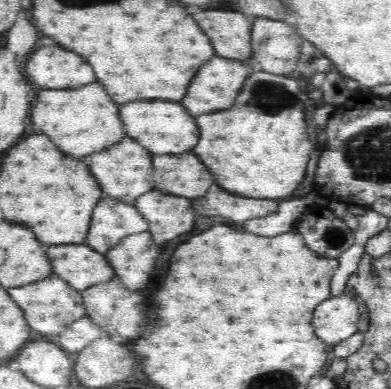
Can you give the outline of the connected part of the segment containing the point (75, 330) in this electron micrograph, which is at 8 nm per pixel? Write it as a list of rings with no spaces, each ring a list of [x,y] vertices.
[[[84,315],[69,323],[57,336],[59,347],[73,356],[78,350],[105,334],[103,329],[96,325],[96,322]]]

